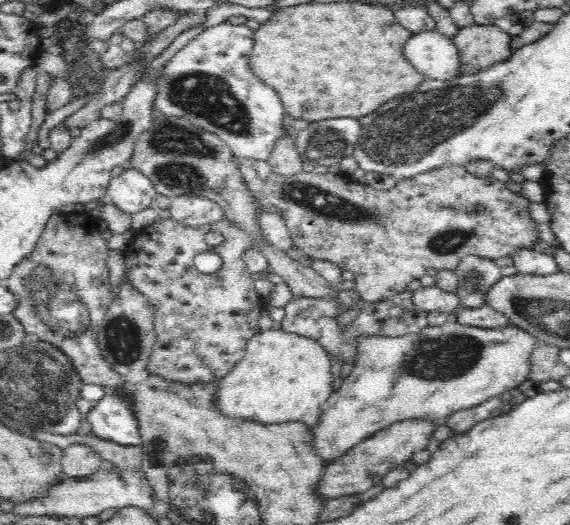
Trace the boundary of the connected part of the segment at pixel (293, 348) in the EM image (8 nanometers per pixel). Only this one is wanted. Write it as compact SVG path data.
M261 330L249 340L246 355L230 373L218 379L218 405L230 417L244 417L266 424L301 422L313 427L322 404L332 394L333 358L316 337Z

